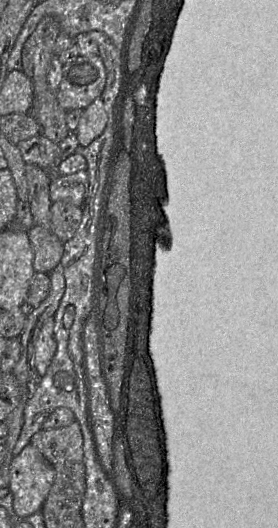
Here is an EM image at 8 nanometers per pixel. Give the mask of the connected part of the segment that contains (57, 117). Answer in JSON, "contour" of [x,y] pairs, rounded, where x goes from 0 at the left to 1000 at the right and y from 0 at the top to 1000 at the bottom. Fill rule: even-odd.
{"contour":[[[165,170],[162,176],[119,174],[119,193],[104,212],[140,235],[155,258],[212,275],[252,252],[237,235],[241,212],[209,191],[201,174]]]}

